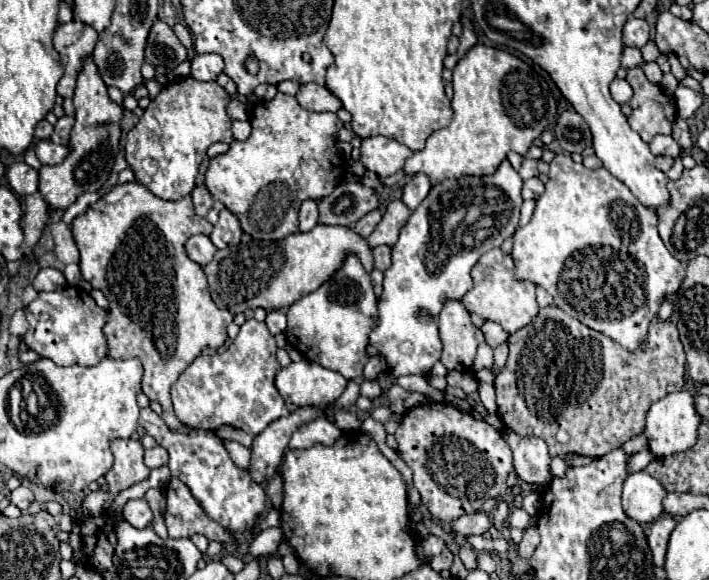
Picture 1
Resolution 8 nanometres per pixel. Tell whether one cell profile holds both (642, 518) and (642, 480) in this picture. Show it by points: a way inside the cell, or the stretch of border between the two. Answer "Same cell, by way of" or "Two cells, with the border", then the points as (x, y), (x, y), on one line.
Same cell, by way of (645, 499)

